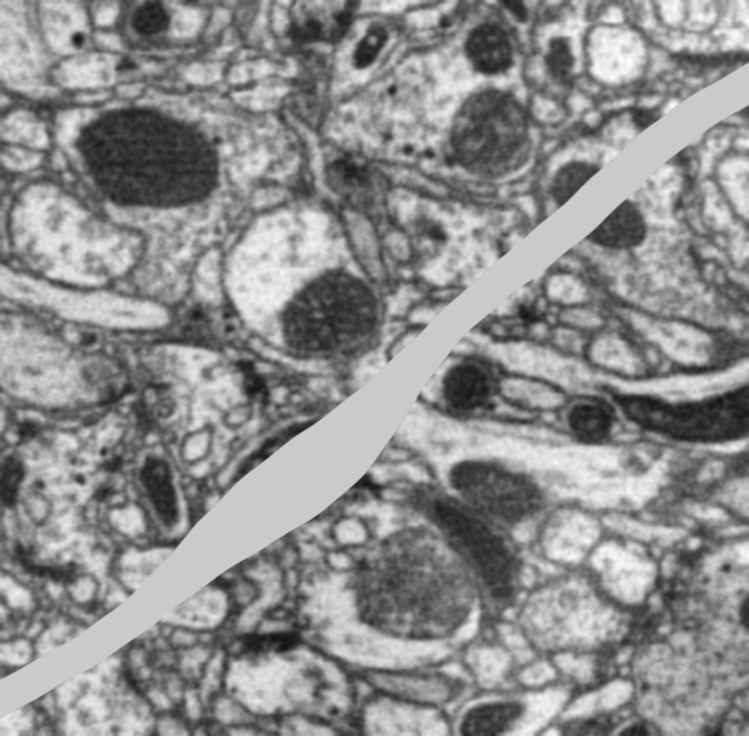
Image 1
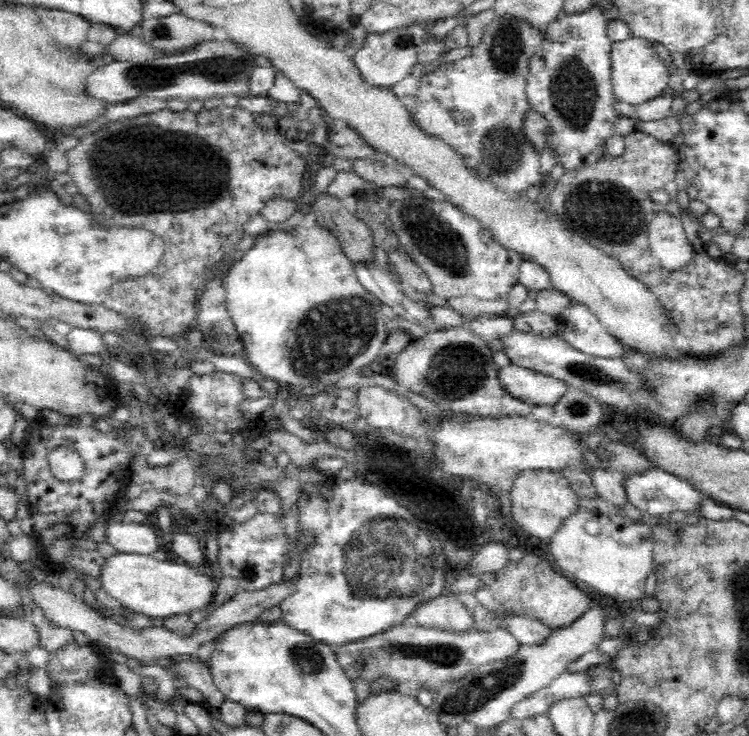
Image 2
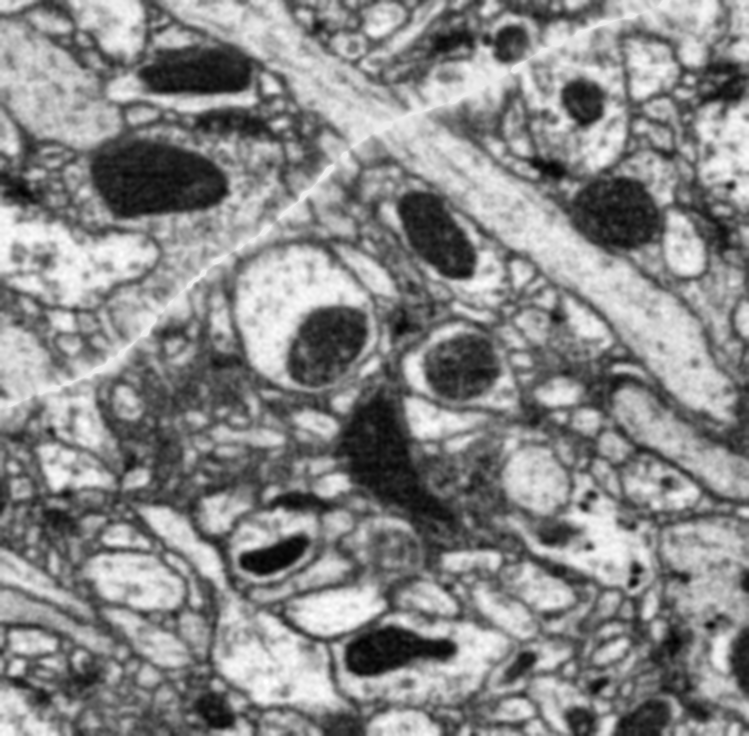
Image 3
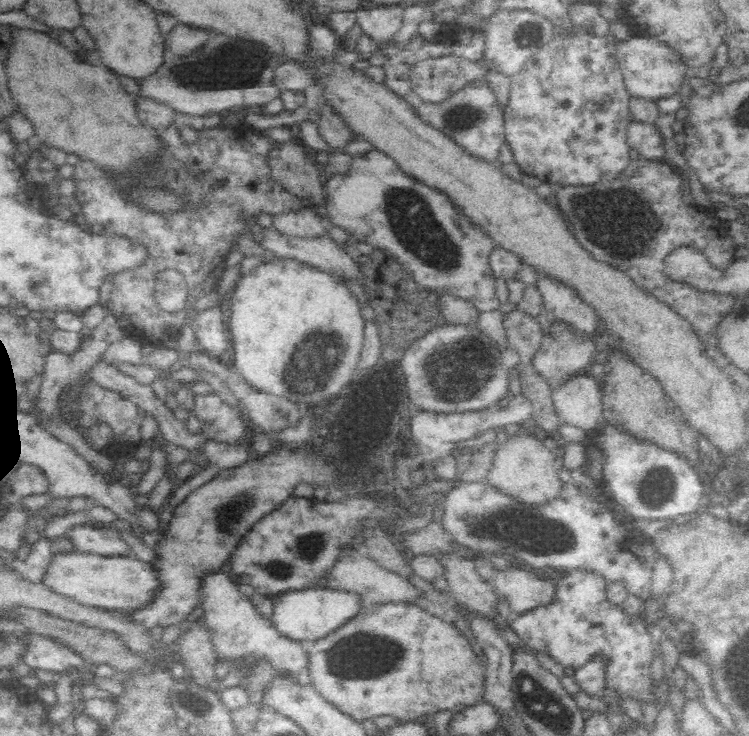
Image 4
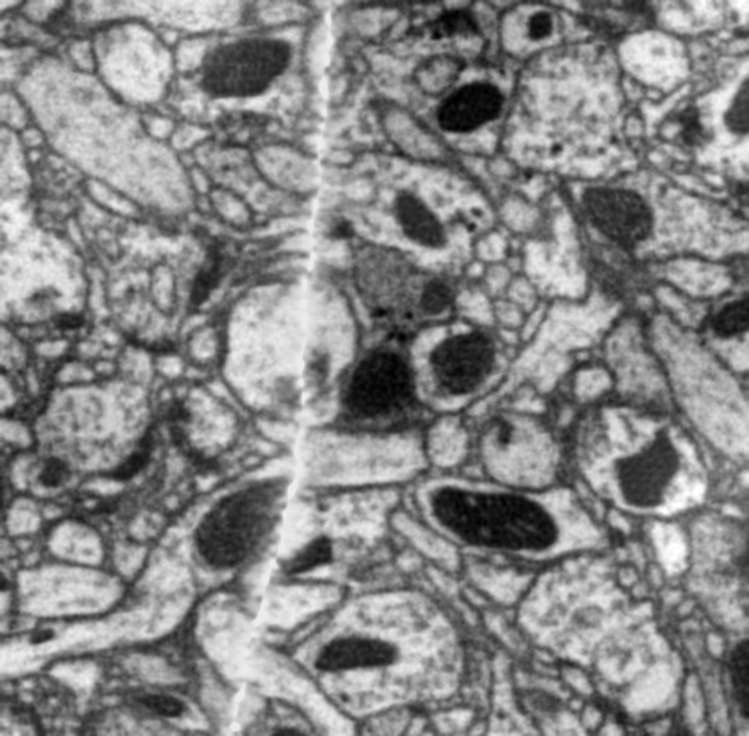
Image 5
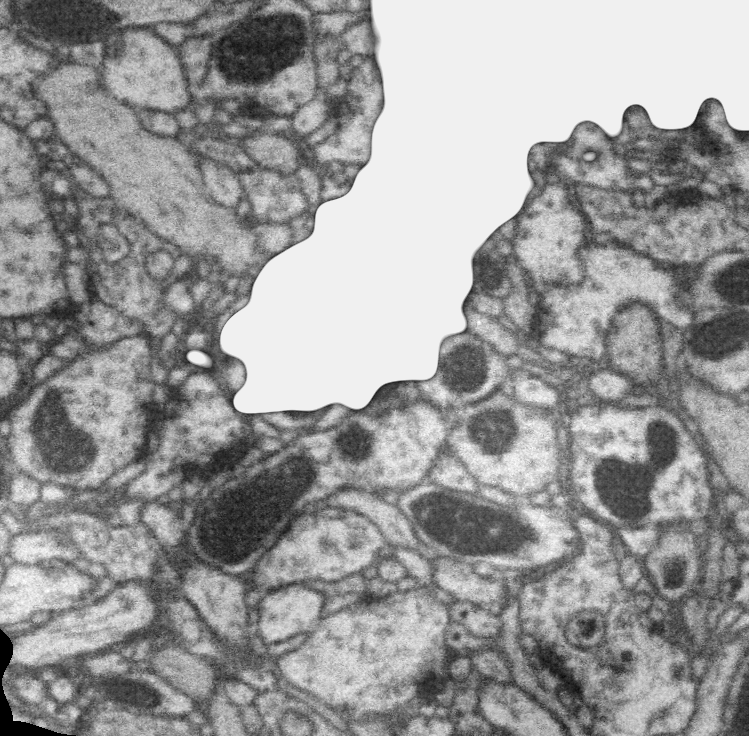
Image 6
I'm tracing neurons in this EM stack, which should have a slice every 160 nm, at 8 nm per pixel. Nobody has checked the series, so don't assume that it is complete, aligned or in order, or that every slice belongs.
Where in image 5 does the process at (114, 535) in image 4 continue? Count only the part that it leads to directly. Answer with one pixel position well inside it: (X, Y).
(71, 541)

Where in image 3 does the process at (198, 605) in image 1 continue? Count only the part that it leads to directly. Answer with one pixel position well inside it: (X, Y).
(138, 580)

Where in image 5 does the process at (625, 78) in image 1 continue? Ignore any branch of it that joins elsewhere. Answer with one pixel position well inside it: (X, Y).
(653, 59)

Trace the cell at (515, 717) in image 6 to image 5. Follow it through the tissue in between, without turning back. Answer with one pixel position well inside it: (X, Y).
(563, 728)

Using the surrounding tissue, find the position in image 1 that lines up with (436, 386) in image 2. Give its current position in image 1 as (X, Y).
(449, 402)

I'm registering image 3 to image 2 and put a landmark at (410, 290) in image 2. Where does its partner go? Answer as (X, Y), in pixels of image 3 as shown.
(415, 287)

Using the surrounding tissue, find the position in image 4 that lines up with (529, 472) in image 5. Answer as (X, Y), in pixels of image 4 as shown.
(528, 480)

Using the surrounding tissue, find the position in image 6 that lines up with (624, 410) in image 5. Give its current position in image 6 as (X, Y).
(623, 418)

